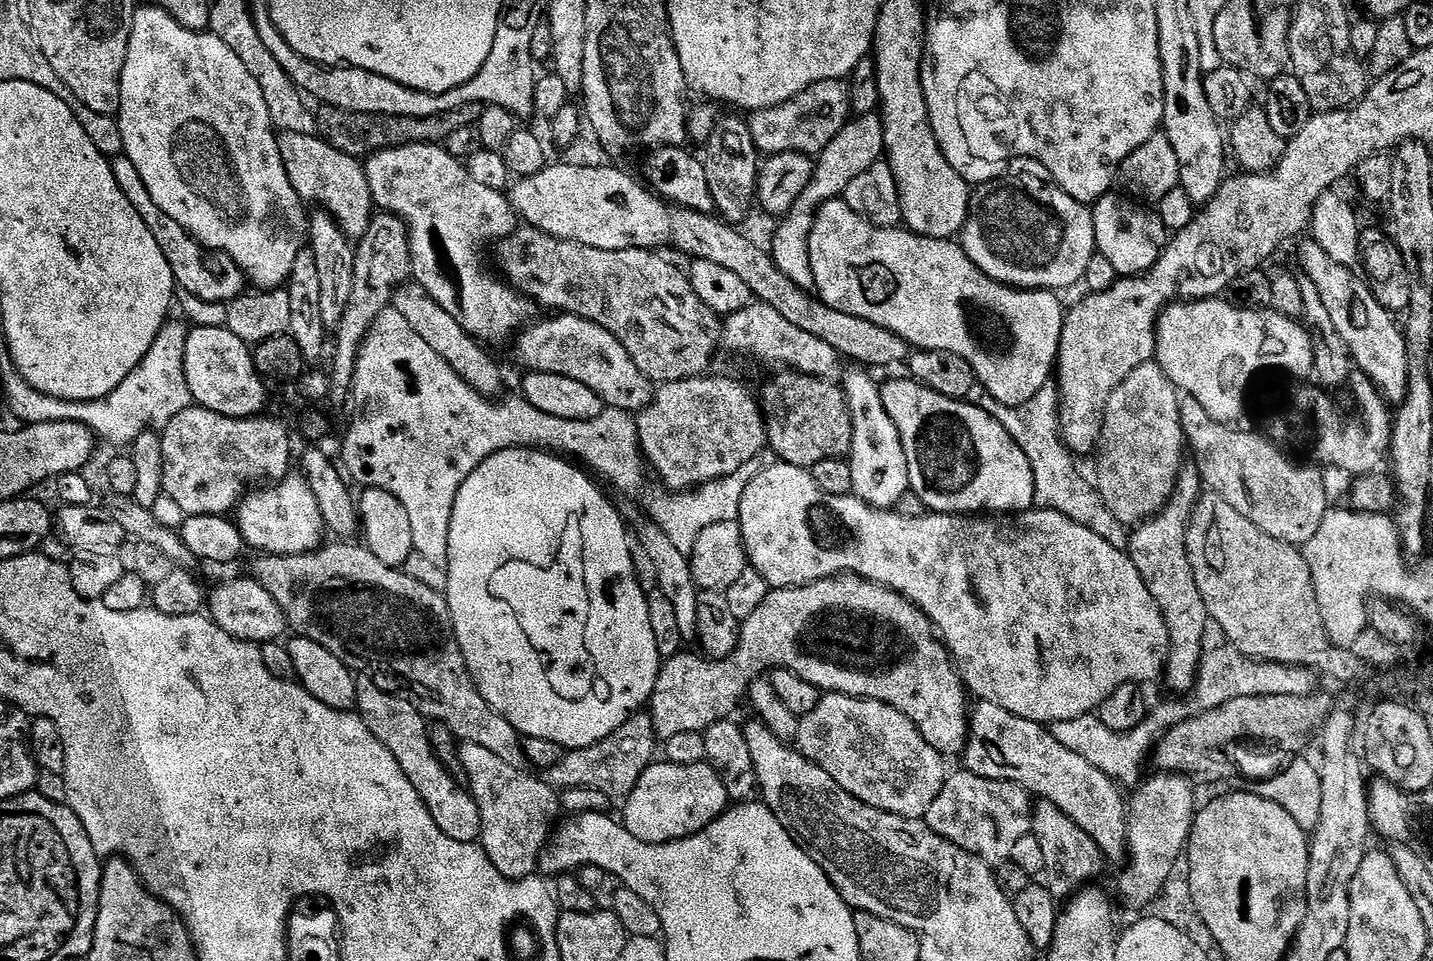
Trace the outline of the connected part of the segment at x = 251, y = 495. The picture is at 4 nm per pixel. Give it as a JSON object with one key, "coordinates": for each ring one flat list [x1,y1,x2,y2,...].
{"coordinates":[[289,474,282,480,249,491,235,509,234,523,249,549,257,548,257,553,269,556,297,556,303,552,315,552,321,547,326,533,318,498,314,498,307,479,300,474]]}

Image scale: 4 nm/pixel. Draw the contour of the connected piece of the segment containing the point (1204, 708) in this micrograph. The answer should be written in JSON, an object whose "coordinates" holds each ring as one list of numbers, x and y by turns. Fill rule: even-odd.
{"coordinates":[[1231,646,1223,647,1212,649,1209,647,1203,653,1200,668,1196,672,1196,683,1192,685,1187,695,1183,698,1172,698,1176,700,1162,705,1157,712,1155,709,1147,717,1147,727,1152,727,1156,734,1163,734,1188,717,1221,708,1234,698,1254,698,1274,694,1310,696,1317,691,1318,677,1307,668,1289,668,1286,664,1265,664,1262,660,1251,660,1249,656,1241,655]]}

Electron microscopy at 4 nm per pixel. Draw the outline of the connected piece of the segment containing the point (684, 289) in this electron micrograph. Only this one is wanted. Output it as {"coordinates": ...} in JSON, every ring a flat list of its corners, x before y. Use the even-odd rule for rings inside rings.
{"coordinates":[[520,226,517,227,516,231,512,233,512,235,507,236,505,240,499,241,495,245,494,250,496,250,496,264,498,267,500,267,500,272,505,281,509,285,514,286,516,292,518,292,521,296,527,298,533,305,541,304,544,308,553,308,551,311,556,314,567,314,570,316,581,316,582,318,586,318,590,322,594,322,598,326,602,326,606,330,610,332,622,344,624,349,626,350,626,354,629,355,629,358,632,359,634,362,634,366,638,368,638,370,641,372,643,376,648,377,649,380,653,382,667,382,669,380,687,380,689,376,703,376,705,373,709,371,708,368,708,359,711,358,712,355,716,352,716,344,718,348,718,341,721,339,722,336,722,320,721,317,717,316,716,313,712,312,711,310,706,307,706,305,703,304,703,302,698,298,698,294,694,294,694,290,692,289,692,285,690,283,689,277,687,275,684,276,682,273,679,272,678,269,675,268,674,265,671,264,670,261,667,260,667,255,661,254,659,251,656,250,649,250,646,248,631,248,630,250,598,250,597,248,591,248,590,246,582,246,581,244,574,244,570,242,569,240,558,240,554,238,553,236,548,236,544,232,538,231,536,228,529,228,527,226]]}

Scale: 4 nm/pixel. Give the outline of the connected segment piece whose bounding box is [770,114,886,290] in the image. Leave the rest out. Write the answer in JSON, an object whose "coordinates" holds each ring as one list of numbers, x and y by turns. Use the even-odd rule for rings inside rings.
{"coordinates":[[873,114,849,119,841,132,832,139,830,146,826,146,826,150,815,157,812,181,806,186,806,190,802,190,798,202,794,202,794,206,777,223,780,225,772,236,772,248,770,247,772,261,776,263,778,270,782,270,782,274,792,280,797,287,812,290,816,286,810,266,808,245,816,211,827,200,841,199,846,186,850,186,850,182,854,182,858,174,870,170,870,166,881,163,885,152,884,122,879,115]]}

